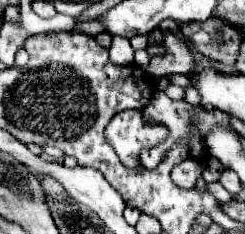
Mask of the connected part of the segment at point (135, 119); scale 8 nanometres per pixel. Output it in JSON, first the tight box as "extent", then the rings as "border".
{"extent":[105,110,167,170],"border":[[[125,110],[115,114],[115,118],[109,122],[105,138],[115,148],[123,166],[133,170],[143,170],[143,164],[139,162],[141,150],[165,142],[167,128],[159,124],[151,124],[149,128],[149,124],[143,122],[141,110]]]}

